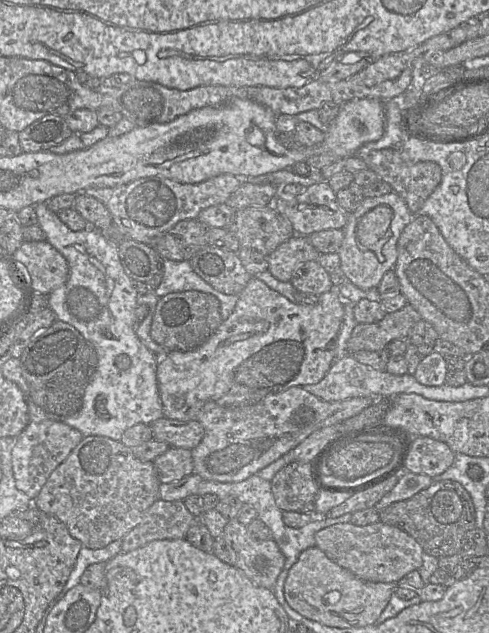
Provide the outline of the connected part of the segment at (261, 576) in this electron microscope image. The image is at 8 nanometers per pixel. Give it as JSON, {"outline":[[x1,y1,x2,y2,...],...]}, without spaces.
{"outline":[[236,518,228,520,222,539,235,551,234,566,241,569,246,576,257,586,271,589,284,568,285,556,274,539,260,540,251,536,247,527]]}

